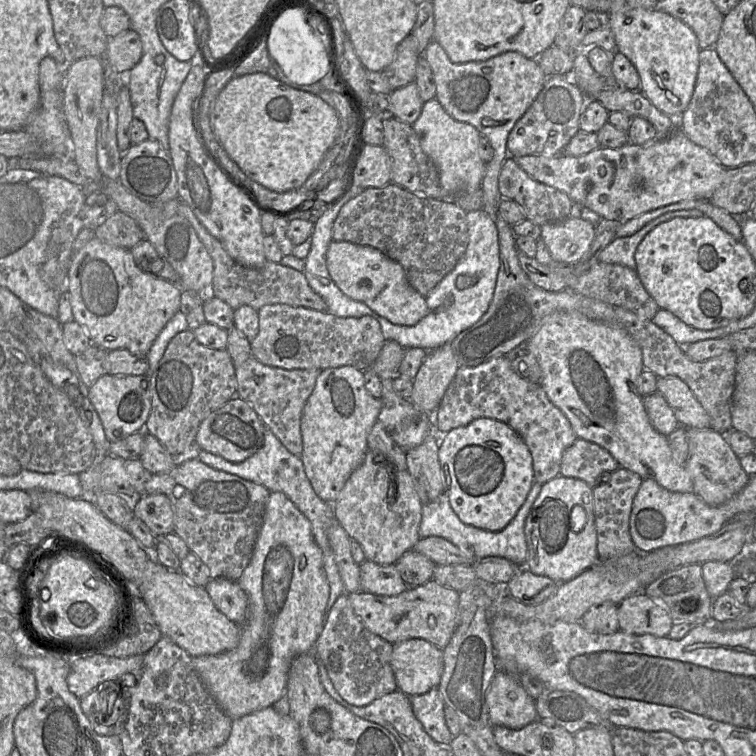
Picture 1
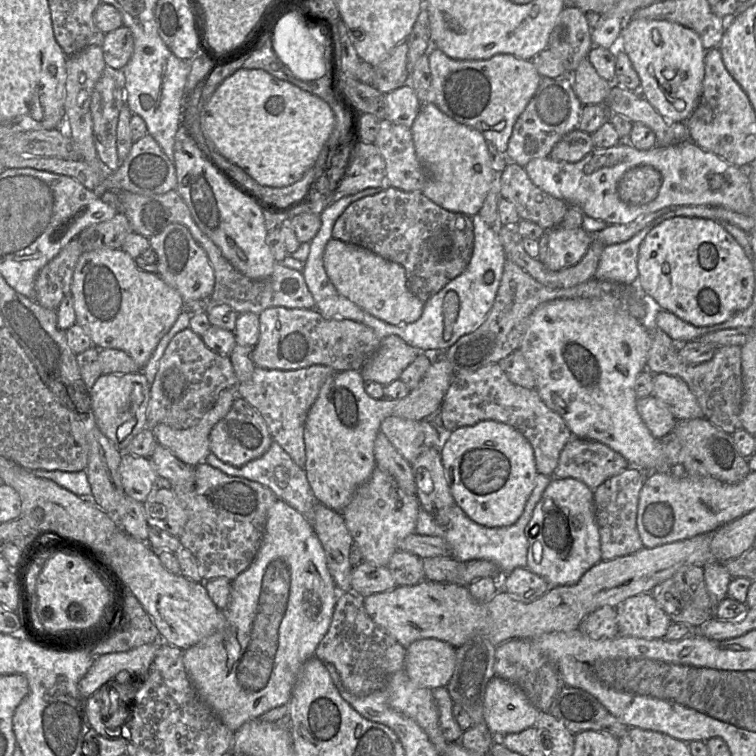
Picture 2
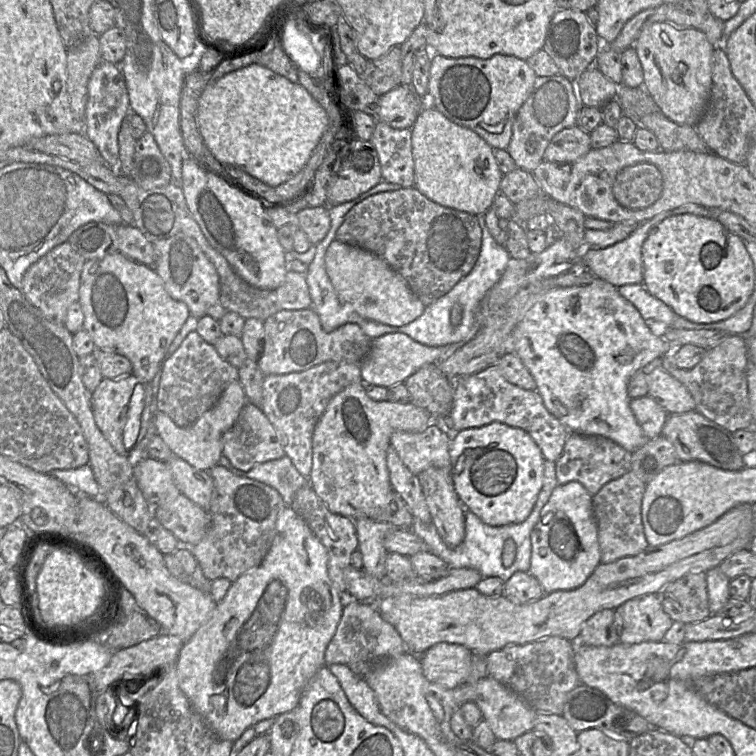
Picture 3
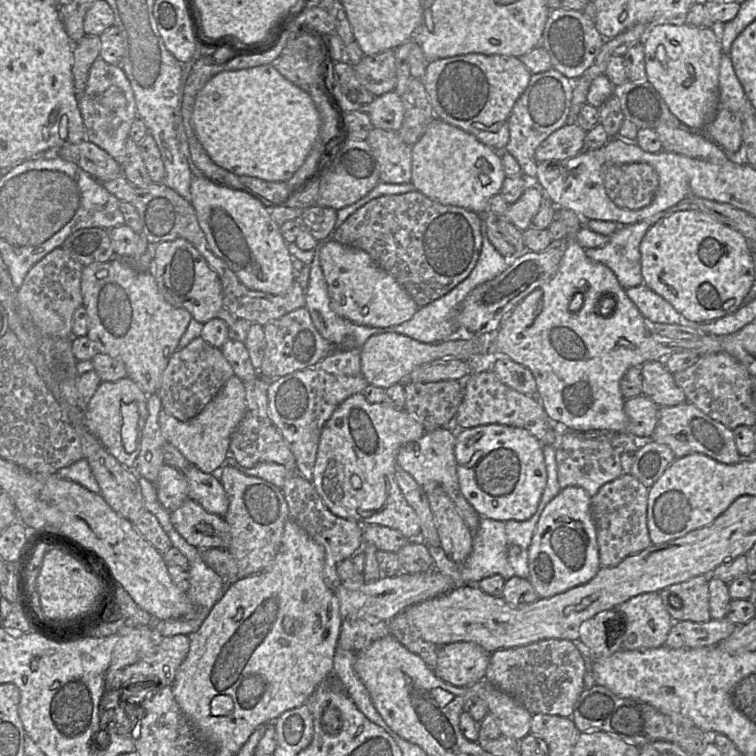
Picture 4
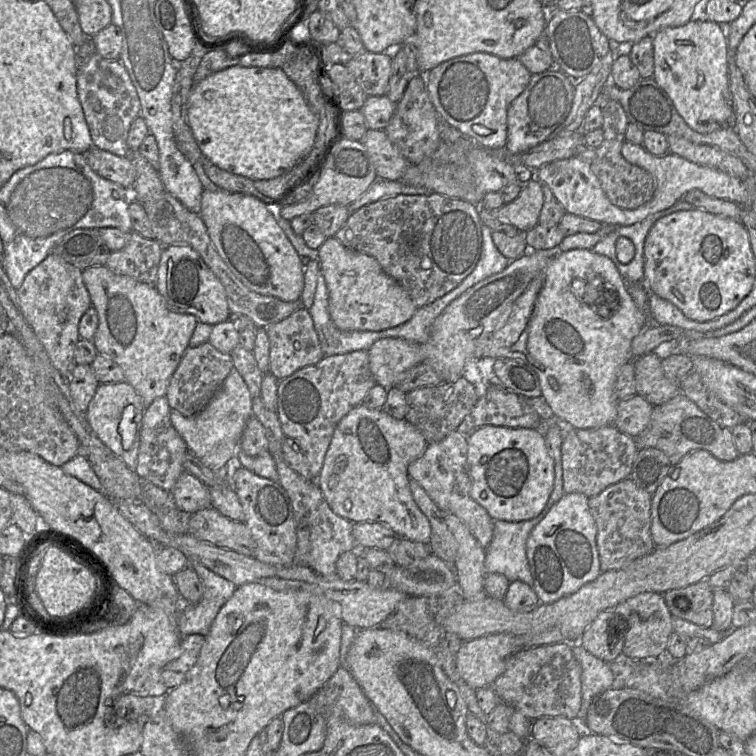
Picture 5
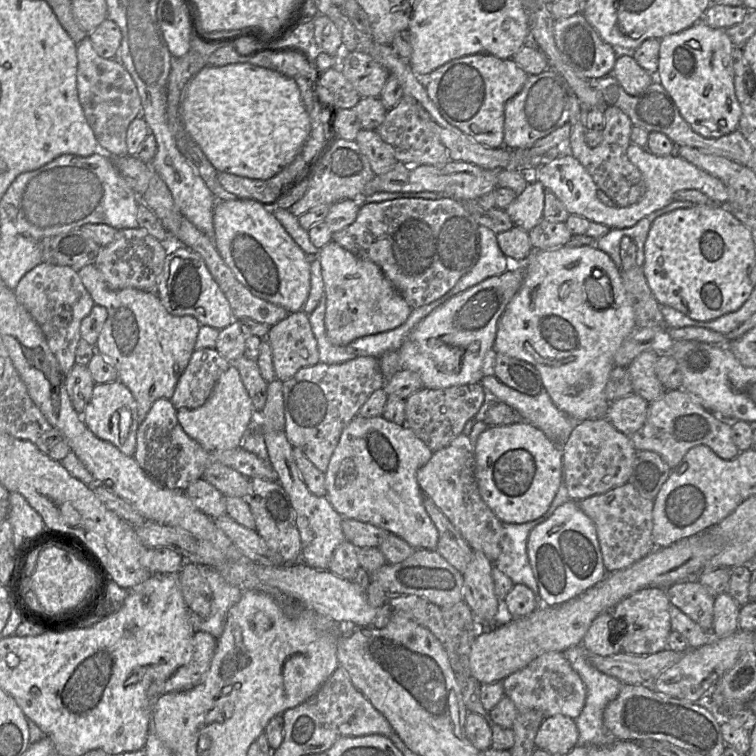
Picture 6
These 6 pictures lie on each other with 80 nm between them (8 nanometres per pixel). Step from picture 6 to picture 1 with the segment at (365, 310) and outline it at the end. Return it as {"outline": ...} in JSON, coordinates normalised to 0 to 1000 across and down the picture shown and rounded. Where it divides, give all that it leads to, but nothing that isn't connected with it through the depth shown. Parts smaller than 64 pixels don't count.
{"outline":[[[439,317],[431,348],[439,370],[458,392],[481,401],[519,429],[548,431],[567,413],[563,396],[540,374],[533,353],[497,328]]]}

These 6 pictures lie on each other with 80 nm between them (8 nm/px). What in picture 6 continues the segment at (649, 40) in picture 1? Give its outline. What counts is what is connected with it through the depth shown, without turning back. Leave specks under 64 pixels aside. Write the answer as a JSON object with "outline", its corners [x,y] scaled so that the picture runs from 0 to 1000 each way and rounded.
{"outline":[[[922,29],[873,53],[866,103],[886,124],[915,172],[933,183],[952,183],[976,172],[981,146],[971,118],[971,62],[959,38],[942,37],[933,29]]]}

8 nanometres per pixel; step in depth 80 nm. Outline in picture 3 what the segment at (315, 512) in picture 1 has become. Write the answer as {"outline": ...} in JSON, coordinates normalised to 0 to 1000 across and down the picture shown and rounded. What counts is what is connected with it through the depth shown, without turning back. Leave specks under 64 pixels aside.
{"outline":[[[295,602],[288,614],[313,630],[335,634],[362,646],[373,657],[376,667],[382,669],[392,649],[407,640],[407,634],[393,623],[380,602],[366,608],[339,614],[328,623],[311,619]]]}

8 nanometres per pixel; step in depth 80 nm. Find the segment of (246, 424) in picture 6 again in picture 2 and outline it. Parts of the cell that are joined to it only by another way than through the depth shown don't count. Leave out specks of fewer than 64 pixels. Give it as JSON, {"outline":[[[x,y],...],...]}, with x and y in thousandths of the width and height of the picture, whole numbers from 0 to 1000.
{"outline":[[[312,512],[295,516],[283,537],[253,566],[233,569],[218,561],[208,561],[201,567],[208,586],[247,615],[258,618],[272,612],[271,607],[279,599],[278,571],[299,550],[313,525]]]}

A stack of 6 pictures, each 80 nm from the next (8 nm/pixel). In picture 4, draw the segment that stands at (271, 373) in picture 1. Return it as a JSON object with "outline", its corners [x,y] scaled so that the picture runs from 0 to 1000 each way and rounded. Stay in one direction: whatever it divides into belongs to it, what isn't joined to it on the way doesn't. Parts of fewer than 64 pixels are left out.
{"outline":[[[476,462],[442,464],[411,485],[354,504],[353,528],[356,554],[369,567],[373,578],[381,587],[390,606],[392,623],[401,632],[407,636],[413,635],[422,582],[431,558],[451,533],[468,521],[480,520],[487,509],[478,491]]]}

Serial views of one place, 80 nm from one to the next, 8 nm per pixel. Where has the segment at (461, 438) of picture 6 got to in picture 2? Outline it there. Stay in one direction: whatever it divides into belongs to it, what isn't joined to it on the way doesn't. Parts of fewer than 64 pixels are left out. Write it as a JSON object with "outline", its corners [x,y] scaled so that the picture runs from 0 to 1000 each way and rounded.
{"outline":[[[517,550],[504,560],[504,570],[544,614],[566,594],[583,589],[581,571],[565,556],[549,557]]]}

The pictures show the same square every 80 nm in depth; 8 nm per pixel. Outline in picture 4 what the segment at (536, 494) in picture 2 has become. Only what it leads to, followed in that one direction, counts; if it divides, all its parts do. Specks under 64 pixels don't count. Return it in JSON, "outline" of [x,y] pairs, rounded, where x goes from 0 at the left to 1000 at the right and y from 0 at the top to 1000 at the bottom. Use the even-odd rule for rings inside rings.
{"outline":[[[718,590],[720,607],[724,622],[724,640],[713,664],[708,680],[696,689],[657,689],[646,685],[635,685],[632,700],[626,704],[626,725],[616,742],[604,746],[594,739],[583,722],[566,722],[569,734],[575,742],[575,750],[579,755],[595,762],[603,771],[603,778],[619,772],[631,772],[640,765],[651,761],[663,761],[668,769],[684,762],[688,765],[700,765],[700,738],[698,728],[708,704],[710,692],[721,671],[743,648],[738,636],[735,593],[733,590]],[[685,722],[688,730],[684,735],[673,735],[672,725]]]}

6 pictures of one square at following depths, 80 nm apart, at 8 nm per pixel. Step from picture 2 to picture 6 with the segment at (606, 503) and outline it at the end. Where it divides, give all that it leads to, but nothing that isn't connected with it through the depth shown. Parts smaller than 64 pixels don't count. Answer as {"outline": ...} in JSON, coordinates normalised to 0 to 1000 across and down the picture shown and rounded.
{"outline":[[[833,638],[765,663],[769,675],[788,696],[803,758],[835,749],[868,725],[862,706],[864,667],[865,663],[849,656]]]}

